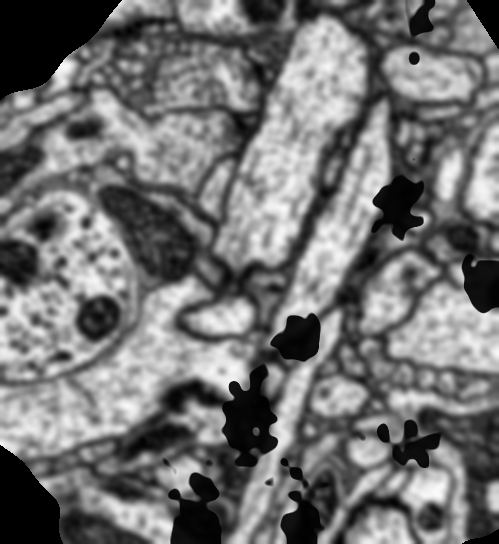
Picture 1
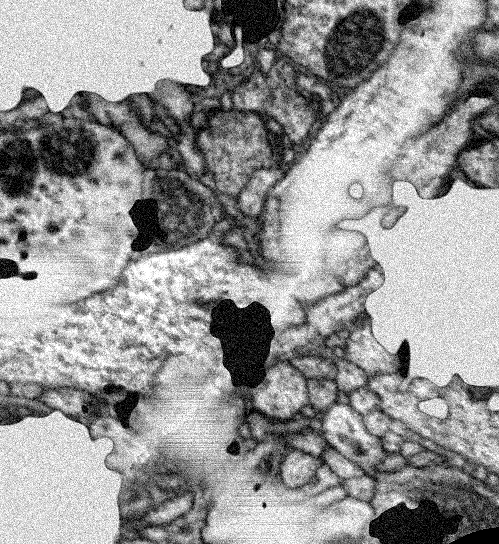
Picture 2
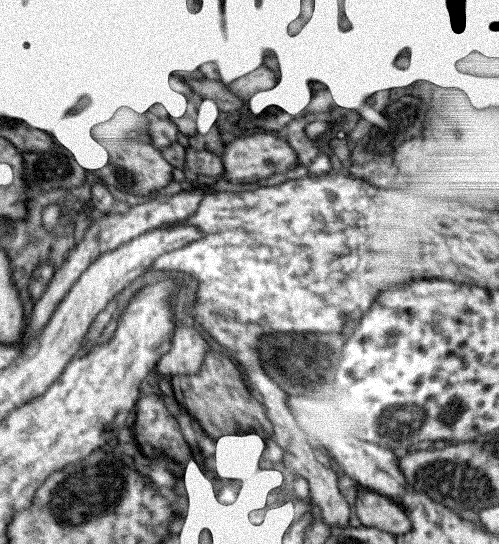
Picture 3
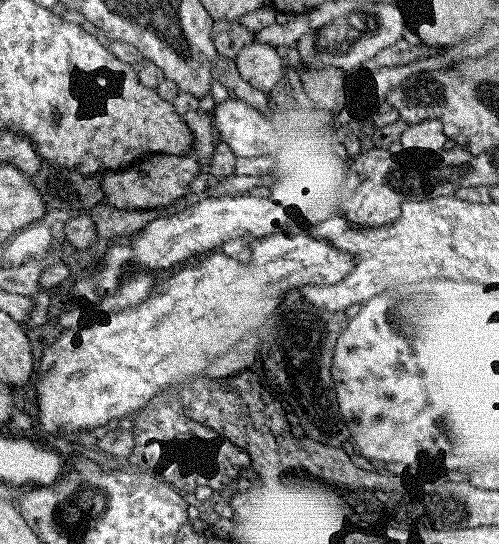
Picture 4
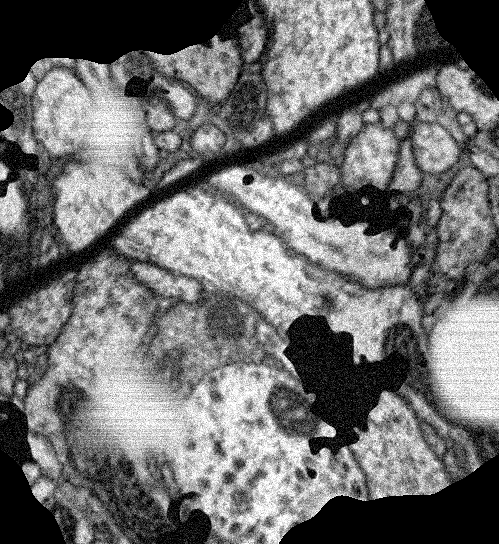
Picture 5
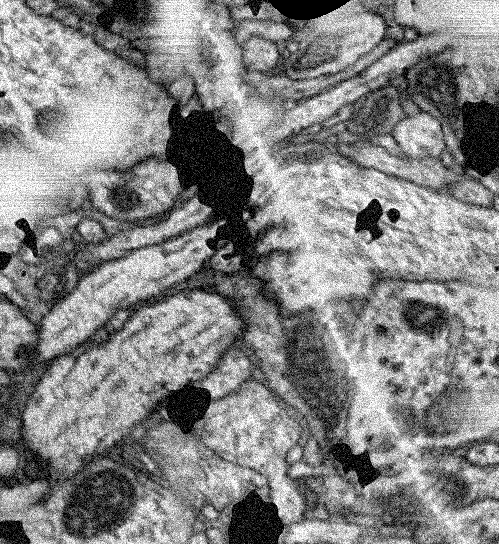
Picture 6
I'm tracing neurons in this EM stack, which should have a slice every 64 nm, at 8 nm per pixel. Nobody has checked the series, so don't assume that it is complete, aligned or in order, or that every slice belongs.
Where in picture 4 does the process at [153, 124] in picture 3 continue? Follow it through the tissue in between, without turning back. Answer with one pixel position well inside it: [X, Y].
[186, 102]

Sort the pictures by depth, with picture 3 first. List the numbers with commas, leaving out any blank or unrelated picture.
3, 2, 6, 1, 4, 5

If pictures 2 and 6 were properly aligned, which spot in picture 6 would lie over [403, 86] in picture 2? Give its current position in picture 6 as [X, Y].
[58, 447]

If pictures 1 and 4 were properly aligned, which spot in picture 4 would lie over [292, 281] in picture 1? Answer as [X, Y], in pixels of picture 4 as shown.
[219, 245]

